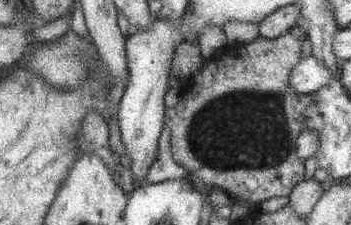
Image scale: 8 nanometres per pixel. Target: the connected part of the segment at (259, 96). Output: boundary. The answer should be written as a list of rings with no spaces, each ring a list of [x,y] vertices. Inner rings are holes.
[[[293,27],[287,34],[279,36],[275,39],[267,39],[263,37],[257,37],[250,43],[241,45],[235,53],[237,55],[223,55],[223,59],[216,58],[215,61],[210,59],[204,59],[202,66],[198,68],[198,72],[195,73],[195,77],[192,77],[191,89],[189,91],[182,91],[180,93],[181,100],[177,102],[177,105],[173,108],[168,108],[165,111],[165,122],[164,127],[167,127],[170,131],[170,151],[171,157],[175,164],[187,169],[188,173],[193,173],[199,179],[202,179],[203,183],[219,187],[228,194],[235,201],[249,200],[256,205],[263,200],[274,198],[275,196],[284,196],[293,189],[293,186],[303,180],[303,162],[301,159],[297,159],[295,155],[295,140],[297,136],[306,129],[306,117],[304,111],[308,108],[308,105],[313,101],[313,95],[311,94],[298,94],[287,85],[289,80],[289,74],[292,68],[298,64],[301,58],[301,44],[306,36],[299,27]]]

